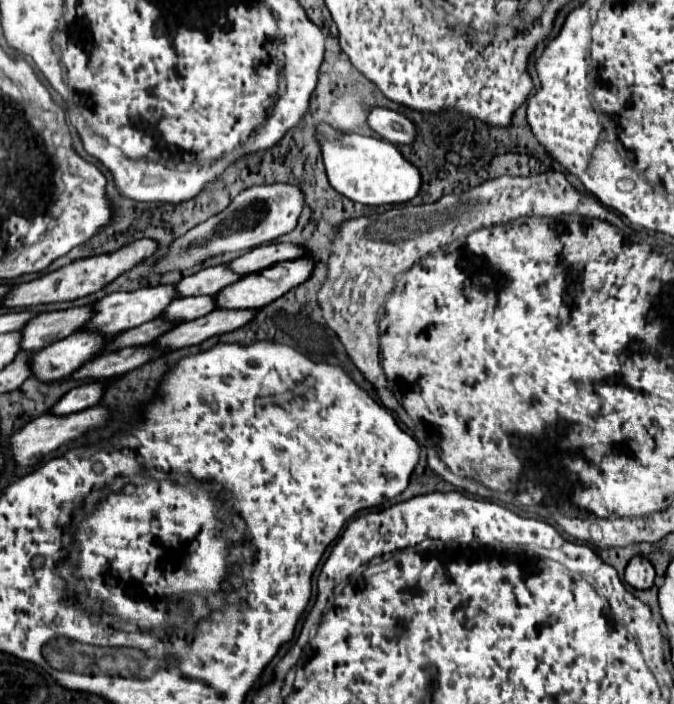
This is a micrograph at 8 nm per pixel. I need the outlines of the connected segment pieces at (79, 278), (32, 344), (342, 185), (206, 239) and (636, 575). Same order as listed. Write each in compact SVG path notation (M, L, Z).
M139 238L133 244L129 242L129 246L123 246L115 252L79 258L79 260L75 260L75 262L71 262L71 264L51 272L51 274L45 274L37 280L15 286L13 292L3 300L3 308L29 308L29 306L39 306L39 304L49 304L49 302L65 302L65 300L83 298L87 294L101 290L103 286L107 286L109 282L113 282L121 274L129 272L131 268L141 264L143 260L151 258L157 252L157 248L159 248L159 242L155 242L151 238Z
M73 306L67 310L57 312L43 312L35 316L25 328L23 328L23 342L21 350L41 350L43 346L55 344L79 328L85 326L93 318L93 306Z
M319 126L319 142L327 178L331 186L353 202L369 206L405 204L421 190L421 172L403 158L395 144L381 138L367 138L361 134L339 134L331 126Z
M275 182L271 186L253 186L243 190L223 212L211 216L209 220L201 222L187 234L175 238L167 250L165 260L157 266L157 272L167 270L185 270L193 264L203 262L209 256L235 252L235 250L251 250L263 242L273 242L275 238L289 234L303 212L305 198L303 190L297 184L283 184Z
M633 556L625 568L625 580L639 590L647 590L655 584L655 568L643 556Z

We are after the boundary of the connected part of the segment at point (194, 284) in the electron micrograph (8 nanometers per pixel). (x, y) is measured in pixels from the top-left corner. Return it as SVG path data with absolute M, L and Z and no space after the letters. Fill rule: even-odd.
M229 264L201 268L199 272L185 276L181 282L177 282L177 294L181 298L199 296L199 294L217 294L219 290L223 290L223 286L237 282L237 278L243 278L243 274L233 272Z

